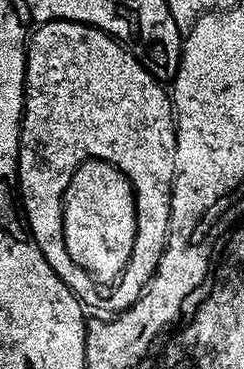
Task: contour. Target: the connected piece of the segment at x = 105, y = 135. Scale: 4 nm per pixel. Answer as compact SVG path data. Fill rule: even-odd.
M63 18L53 22L43 22L29 35L26 43L26 80L24 83L24 101L22 103L22 135L18 141L18 185L16 190L20 195L20 210L24 215L24 225L36 240L40 252L44 252L44 260L48 260L48 268L52 268L52 272L56 272L56 276L60 276L60 280L64 280L66 287L78 297L78 301L82 303L83 307L90 308L90 306L95 306L98 310L121 312L128 309L132 304L136 304L136 300L142 298L146 285L150 283L151 278L154 277L155 272L158 270L160 256L164 252L166 241L168 240L168 232L170 231L170 193L174 187L174 165L176 164L177 147L178 136L171 95L163 83L146 71L141 57L133 49L127 48L118 39L113 38L102 30L98 30L95 26L89 26L87 22L69 22ZM87 158L101 158L104 161L111 162L116 168L126 174L134 189L136 224L138 227L135 232L135 244L132 246L128 269L130 286L122 286L123 284L98 285L97 282L94 282L92 276L86 274L84 268L80 268L79 264L72 260L72 257L68 254L68 249L65 248L65 242L62 239L62 197L65 195L65 189L68 188L69 178L72 176L74 169Z

